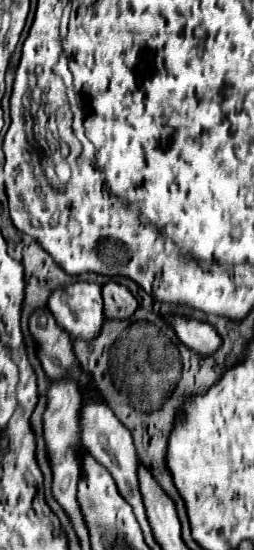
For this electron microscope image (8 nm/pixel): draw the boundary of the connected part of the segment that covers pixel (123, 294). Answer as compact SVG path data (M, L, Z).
M108 282L102 288L102 298L104 298L104 314L108 320L130 318L138 308L138 302L132 296L132 292L118 282Z

